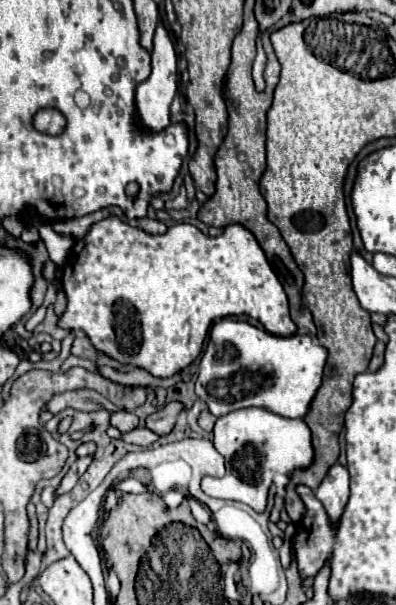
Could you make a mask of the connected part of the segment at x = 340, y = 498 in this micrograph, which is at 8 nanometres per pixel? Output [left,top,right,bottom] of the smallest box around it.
[316,465,350,525]

